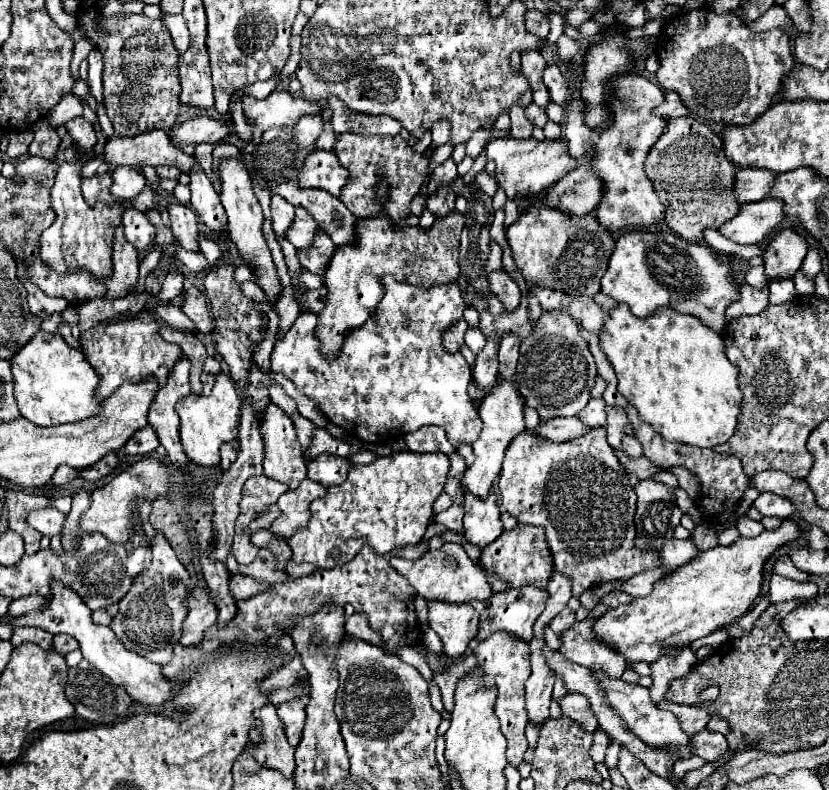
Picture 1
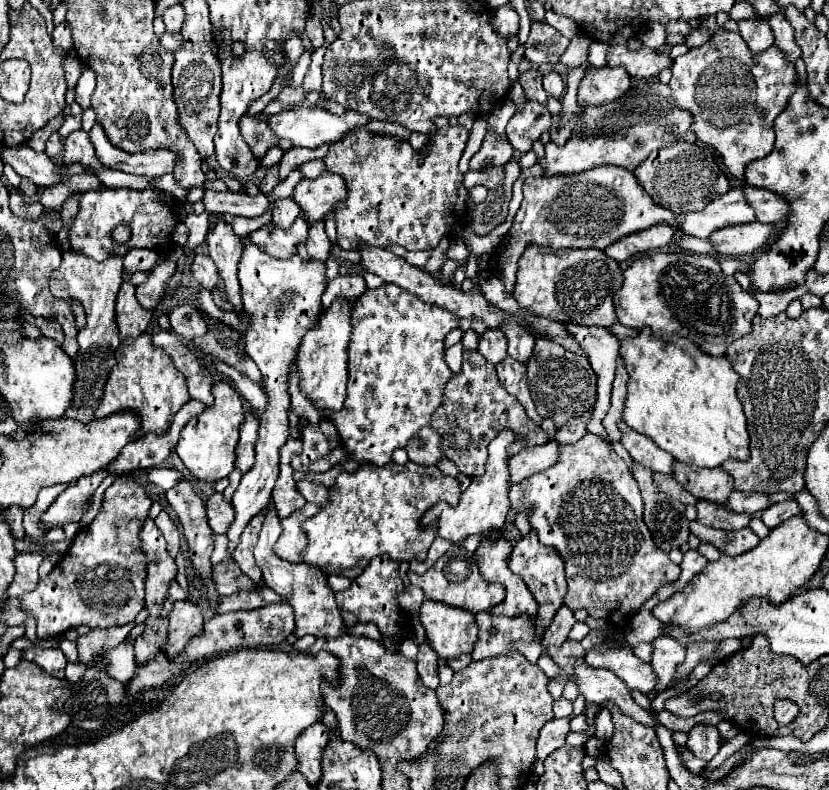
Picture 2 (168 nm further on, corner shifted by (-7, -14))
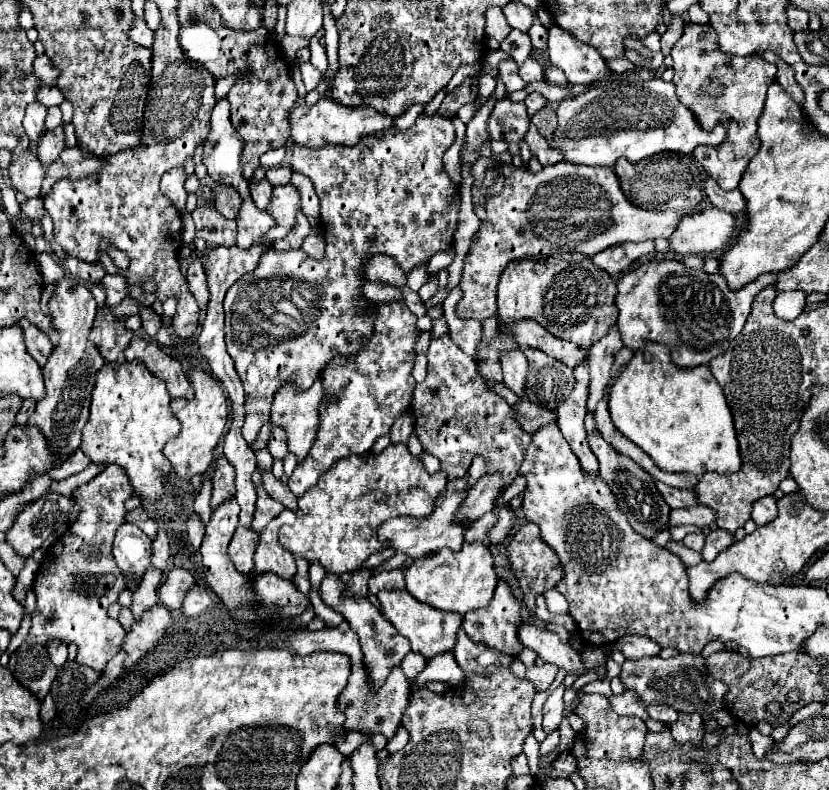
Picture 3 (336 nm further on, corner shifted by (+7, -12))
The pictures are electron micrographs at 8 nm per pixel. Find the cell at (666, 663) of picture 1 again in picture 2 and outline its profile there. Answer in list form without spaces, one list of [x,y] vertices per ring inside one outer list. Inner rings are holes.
[[[660,635],[652,641],[652,659],[650,665],[654,667],[654,673],[658,675],[658,691],[666,689],[674,677],[676,667],[684,661],[686,657],[686,647],[682,647],[678,641],[672,637]]]

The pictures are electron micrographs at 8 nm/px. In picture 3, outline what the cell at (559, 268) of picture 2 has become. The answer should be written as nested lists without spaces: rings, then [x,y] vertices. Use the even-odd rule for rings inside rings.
[[[560,253],[546,259],[518,259],[512,261],[498,283],[498,317],[502,321],[520,321],[520,319],[534,319],[542,327],[546,327],[552,335],[576,343],[580,349],[588,349],[600,337],[604,337],[612,325],[616,325],[616,307],[614,307],[616,285],[614,279],[600,267],[592,263],[590,257],[582,253]]]

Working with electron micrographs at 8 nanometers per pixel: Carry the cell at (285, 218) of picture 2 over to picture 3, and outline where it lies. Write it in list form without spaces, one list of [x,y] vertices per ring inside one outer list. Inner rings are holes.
[[[262,179],[258,183],[252,183],[250,185],[250,195],[252,195],[252,199],[254,199],[254,203],[260,211],[268,211],[270,201],[272,201],[272,185],[266,179]]]

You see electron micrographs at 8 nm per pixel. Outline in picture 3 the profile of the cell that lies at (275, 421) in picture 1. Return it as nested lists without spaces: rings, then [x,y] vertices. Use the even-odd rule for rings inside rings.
[[[256,469],[254,477],[252,477],[254,485],[258,487],[258,501],[256,501],[256,517],[252,521],[252,529],[254,531],[262,531],[282,509],[284,505],[276,499],[272,499],[266,491],[264,491],[264,485],[262,485],[262,469]]]

